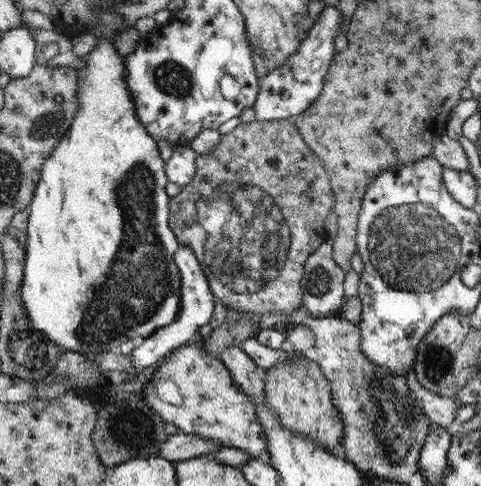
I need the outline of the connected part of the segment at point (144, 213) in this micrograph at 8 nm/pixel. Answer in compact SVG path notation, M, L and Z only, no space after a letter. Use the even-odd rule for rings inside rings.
M98 9L98 28L93 32L98 37L98 43L88 55L86 65L78 70L80 90L79 104L76 107L76 116L72 126L68 129L68 136L63 136L56 145L56 152L52 151L48 164L44 164L44 180L40 180L40 192L36 192L36 200L31 200L28 207L29 221L27 224L27 240L25 246L24 279L21 289L21 298L25 307L30 325L35 330L42 332L54 342L61 351L70 351L82 356L101 354L102 352L118 351L122 343L136 337L150 337L160 328L179 318L181 308L181 279L180 272L174 262L174 253L179 247L179 239L175 232L168 226L168 218L171 218L171 210L168 210L170 196L166 194L166 175L164 174L164 160L158 154L158 146L154 142L155 137L146 131L142 121L136 113L136 104L132 101L130 89L128 89L127 67L124 56L116 49L114 36L121 31L122 15L110 9Z

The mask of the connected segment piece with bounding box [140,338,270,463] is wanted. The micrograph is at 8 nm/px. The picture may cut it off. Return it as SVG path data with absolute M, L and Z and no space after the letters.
M195 338L168 353L167 357L140 395L145 406L184 434L210 438L224 447L243 449L252 459L270 463L268 441L257 416L257 404L234 383L230 369L221 359L207 352L204 340Z

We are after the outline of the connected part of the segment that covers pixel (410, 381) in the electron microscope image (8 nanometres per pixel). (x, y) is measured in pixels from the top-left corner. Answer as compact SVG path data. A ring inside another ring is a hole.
M413 372L406 376L406 380L408 388L414 396L413 400L423 412L428 414L428 417L432 420L432 426L450 428L457 411L461 408L461 405L457 402L458 398L455 396L441 397L424 389Z

